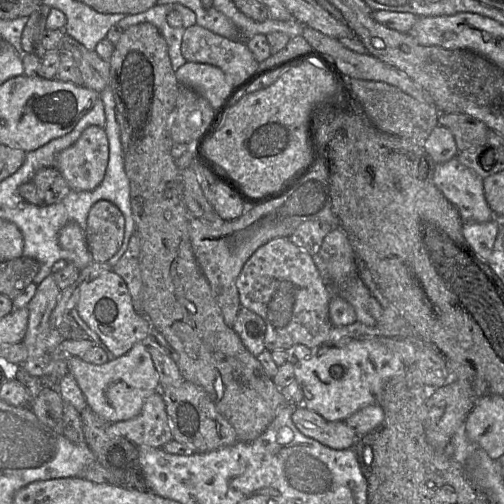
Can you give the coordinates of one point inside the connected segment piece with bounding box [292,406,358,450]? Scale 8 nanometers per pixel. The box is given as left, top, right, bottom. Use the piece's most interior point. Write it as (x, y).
(337, 435)

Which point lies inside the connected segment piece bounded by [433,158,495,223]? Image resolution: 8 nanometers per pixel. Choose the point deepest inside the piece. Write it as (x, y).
(459, 185)

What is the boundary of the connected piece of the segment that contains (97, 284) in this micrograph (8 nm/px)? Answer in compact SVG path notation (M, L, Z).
M113 271L105 272L83 286L75 309L116 358L126 354L135 343L144 341L152 329L147 316L134 309L123 278Z

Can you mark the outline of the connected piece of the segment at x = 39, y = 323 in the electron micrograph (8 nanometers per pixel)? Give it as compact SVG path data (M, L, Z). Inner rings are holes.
M49 274L44 281L37 285L35 295L28 304L29 319L26 334L22 340L27 348L27 359L20 363L29 374L33 376L49 376L60 380L69 373L67 355L61 349L60 344L63 338L57 328L50 324L51 313L57 305L61 290L56 284L54 274Z

